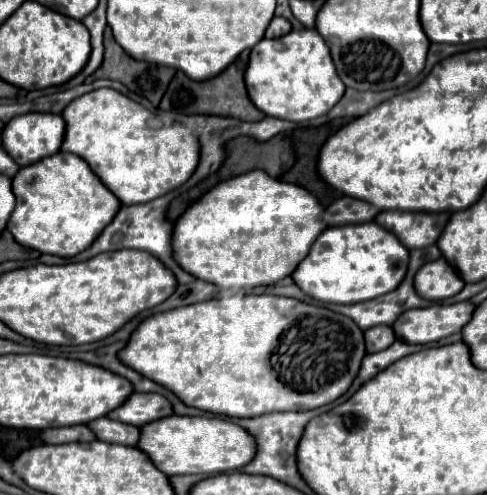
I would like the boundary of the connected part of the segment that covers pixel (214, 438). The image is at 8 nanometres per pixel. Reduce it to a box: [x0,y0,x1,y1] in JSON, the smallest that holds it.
[136,416,256,476]

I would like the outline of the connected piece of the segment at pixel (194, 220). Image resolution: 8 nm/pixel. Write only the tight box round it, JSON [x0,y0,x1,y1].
[172,170,324,288]

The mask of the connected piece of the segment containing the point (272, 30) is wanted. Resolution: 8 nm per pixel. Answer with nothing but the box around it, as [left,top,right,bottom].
[266,18,292,38]

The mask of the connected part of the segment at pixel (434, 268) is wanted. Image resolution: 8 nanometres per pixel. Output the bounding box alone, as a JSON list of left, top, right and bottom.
[414,258,464,302]

